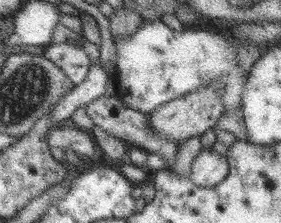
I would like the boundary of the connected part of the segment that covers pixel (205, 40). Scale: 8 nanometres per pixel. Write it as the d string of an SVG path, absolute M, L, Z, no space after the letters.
M150 20L142 22L138 29L129 36L124 36L115 44L117 49L117 65L115 67L114 79L118 85L124 87L125 97L122 103L130 109L140 111L141 113L154 113L160 109L164 103L173 101L173 99L188 96L209 83L217 81L217 91L224 104L224 114L228 110L238 110L242 108L242 92L245 90L247 76L249 73L239 64L237 50L232 47L232 41L228 35L220 31L212 31L206 28L206 21L195 23L190 27L184 27L182 30L175 30L164 24L162 20Z

